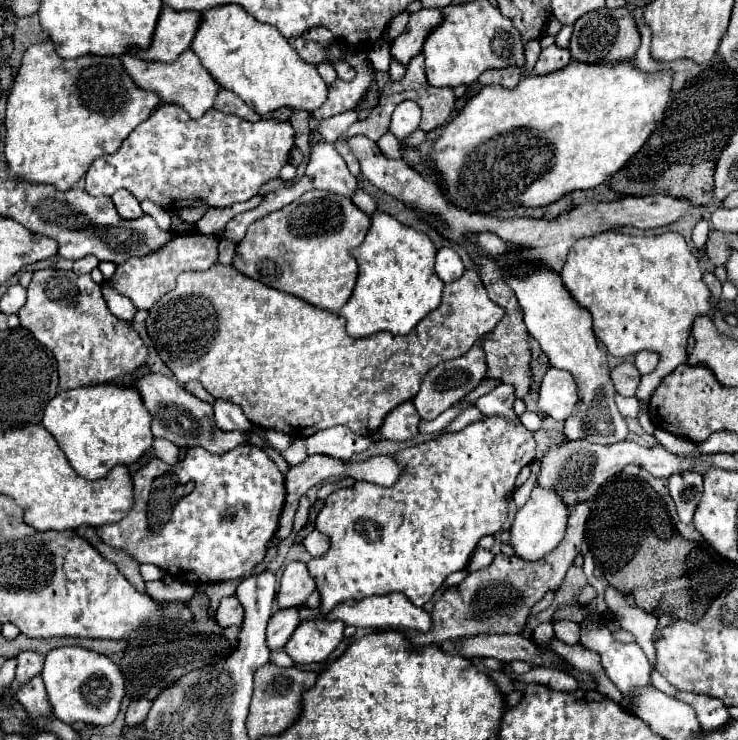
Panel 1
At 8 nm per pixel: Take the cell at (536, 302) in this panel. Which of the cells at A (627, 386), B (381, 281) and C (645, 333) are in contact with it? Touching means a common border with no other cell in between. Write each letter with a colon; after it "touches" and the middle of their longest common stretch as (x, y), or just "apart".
A: touches (612, 381)
B: apart
C: touches (579, 305)

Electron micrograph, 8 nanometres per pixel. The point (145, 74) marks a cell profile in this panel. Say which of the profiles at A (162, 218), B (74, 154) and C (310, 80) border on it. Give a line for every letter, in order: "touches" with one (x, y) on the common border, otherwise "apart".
A: apart
B: touches (137, 82)
C: touches (206, 68)

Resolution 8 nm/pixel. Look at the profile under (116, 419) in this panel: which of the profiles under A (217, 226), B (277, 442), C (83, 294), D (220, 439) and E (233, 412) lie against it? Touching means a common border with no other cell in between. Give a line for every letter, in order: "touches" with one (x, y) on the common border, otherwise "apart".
A: apart
B: apart
C: touches (92, 384)
D: touches (144, 407)
E: apart

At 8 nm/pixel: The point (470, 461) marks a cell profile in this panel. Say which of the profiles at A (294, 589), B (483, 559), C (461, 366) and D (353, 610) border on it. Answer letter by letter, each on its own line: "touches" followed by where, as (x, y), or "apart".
A: touches (311, 575)
B: touches (470, 556)
C: apart
D: touches (371, 595)

